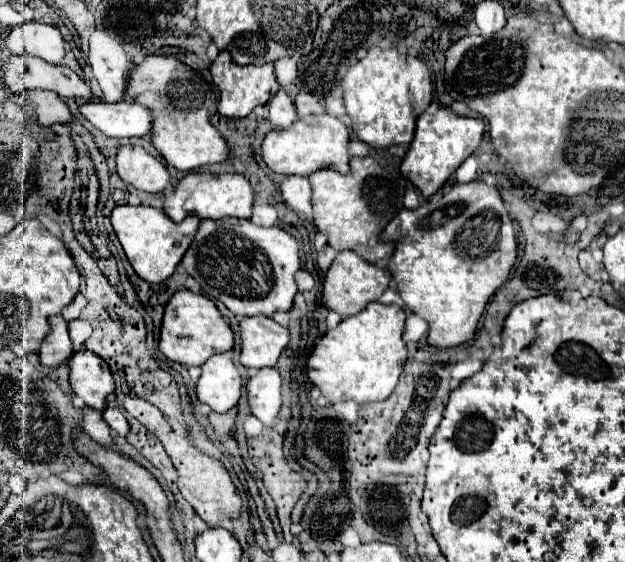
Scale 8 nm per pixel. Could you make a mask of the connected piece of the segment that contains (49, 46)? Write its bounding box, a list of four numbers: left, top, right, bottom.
[21,22,65,64]

